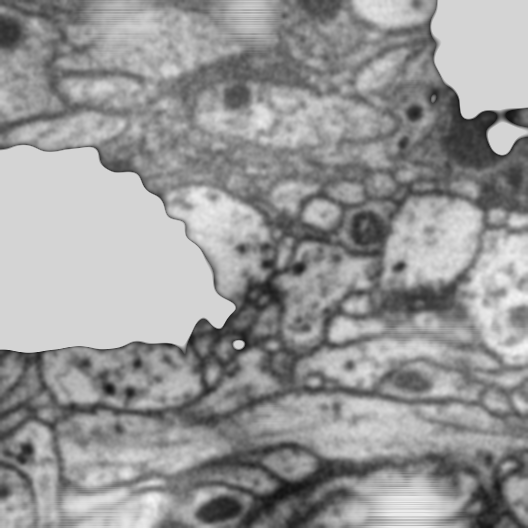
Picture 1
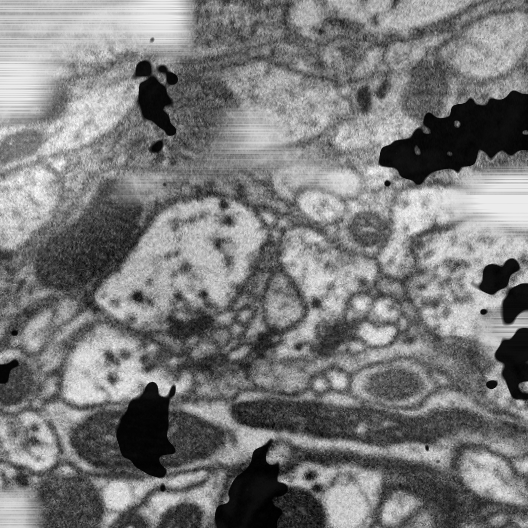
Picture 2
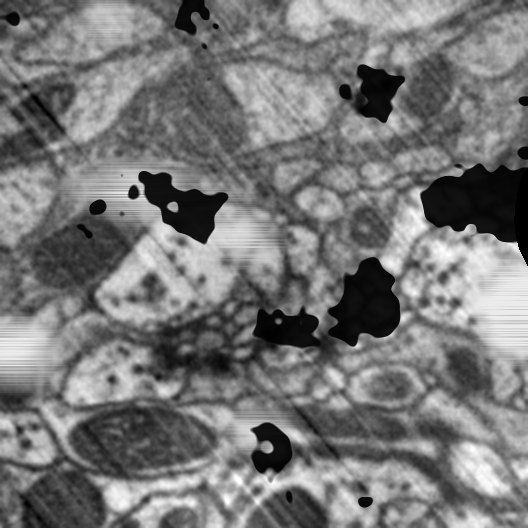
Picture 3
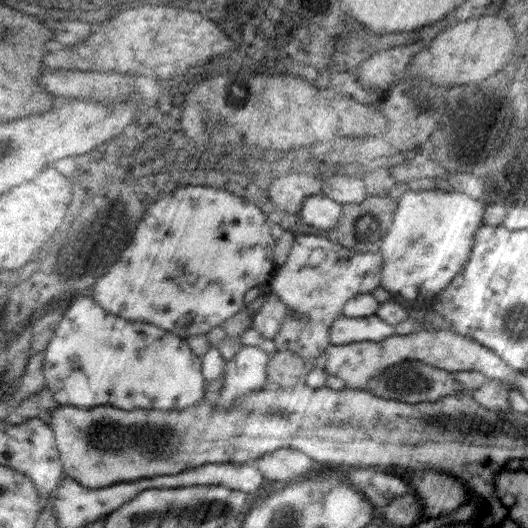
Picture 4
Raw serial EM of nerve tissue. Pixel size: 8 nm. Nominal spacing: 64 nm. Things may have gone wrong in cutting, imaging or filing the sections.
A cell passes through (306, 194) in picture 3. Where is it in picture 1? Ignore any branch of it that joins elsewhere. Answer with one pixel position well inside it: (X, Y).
(320, 213)

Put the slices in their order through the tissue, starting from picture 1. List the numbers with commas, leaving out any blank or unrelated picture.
1, 4, 2, 3

